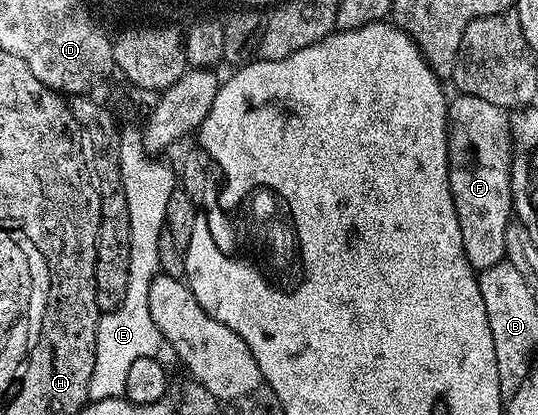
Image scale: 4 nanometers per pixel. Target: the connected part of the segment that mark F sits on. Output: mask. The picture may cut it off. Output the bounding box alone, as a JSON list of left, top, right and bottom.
[447,94,513,272]

